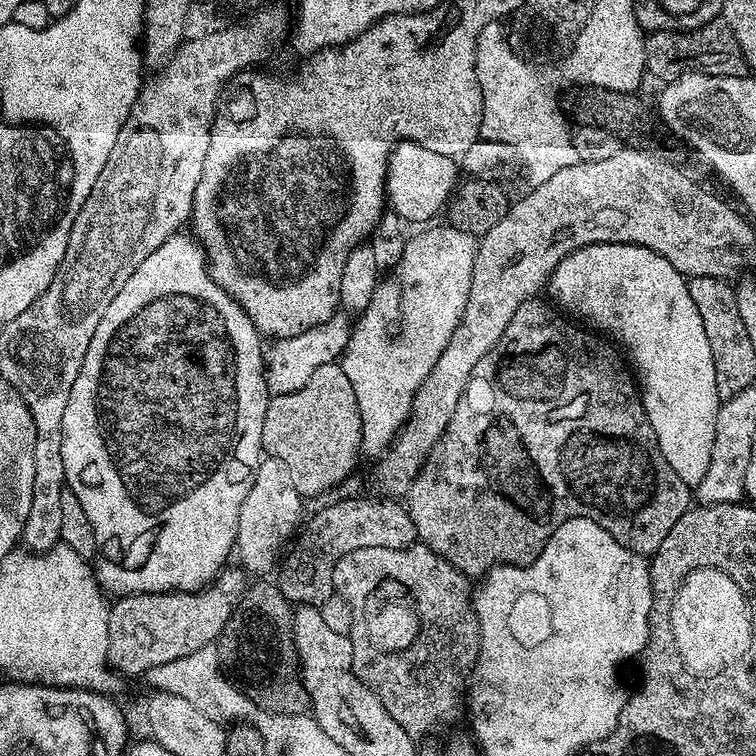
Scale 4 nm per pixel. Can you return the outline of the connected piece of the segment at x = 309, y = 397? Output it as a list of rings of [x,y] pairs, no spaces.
[[[339,363],[327,364],[326,366],[318,366],[318,370],[314,370],[314,374],[310,374],[310,378],[306,378],[306,386],[302,386],[302,390],[294,390],[290,394],[282,394],[281,396],[272,396],[266,406],[266,418],[262,418],[262,449],[268,456],[281,459],[286,462],[287,468],[291,471],[291,479],[300,495],[304,498],[309,496],[320,496],[323,492],[328,492],[331,488],[336,488],[352,471],[356,468],[356,463],[362,460],[362,418],[358,414],[358,398],[354,398],[354,386],[350,386],[350,378],[346,378],[346,374],[340,369]]]

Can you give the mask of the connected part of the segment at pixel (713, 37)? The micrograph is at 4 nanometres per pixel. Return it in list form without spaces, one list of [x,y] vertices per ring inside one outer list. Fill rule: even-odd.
[[[723,18],[711,20],[700,28],[691,30],[652,30],[647,33],[644,63],[649,77],[657,76],[660,82],[676,80],[686,72],[708,72],[712,76],[742,76],[749,71],[738,38]]]

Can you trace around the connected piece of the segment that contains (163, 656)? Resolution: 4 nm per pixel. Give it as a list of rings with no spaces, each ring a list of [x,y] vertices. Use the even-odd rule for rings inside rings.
[[[225,567],[199,592],[136,592],[132,596],[119,597],[108,613],[108,663],[125,678],[143,677],[154,666],[162,666],[162,662],[194,654],[194,650],[219,641],[220,631],[246,591],[244,568],[232,567]]]

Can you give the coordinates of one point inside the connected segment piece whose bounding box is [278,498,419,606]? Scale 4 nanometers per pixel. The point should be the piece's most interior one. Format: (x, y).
(306, 572)

